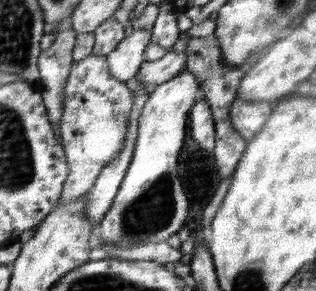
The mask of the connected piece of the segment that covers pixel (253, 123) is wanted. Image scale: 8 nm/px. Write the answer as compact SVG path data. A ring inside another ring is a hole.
M235 97L230 107L230 119L237 133L249 142L264 128L273 110L273 106L265 101Z

